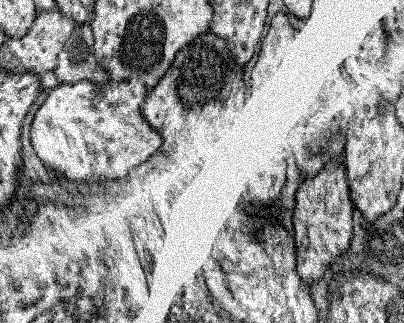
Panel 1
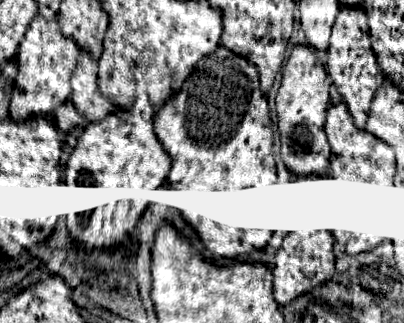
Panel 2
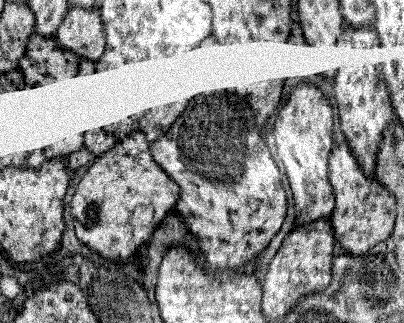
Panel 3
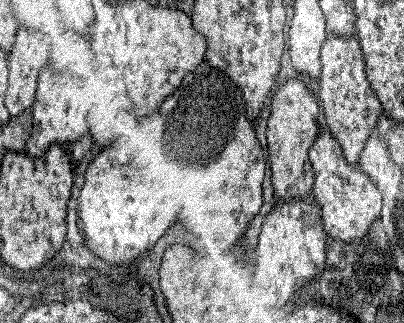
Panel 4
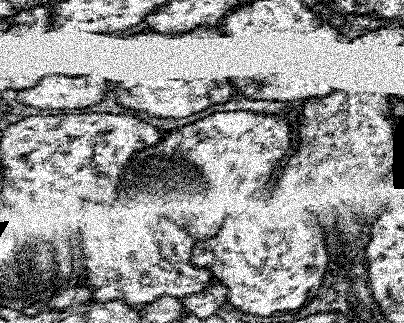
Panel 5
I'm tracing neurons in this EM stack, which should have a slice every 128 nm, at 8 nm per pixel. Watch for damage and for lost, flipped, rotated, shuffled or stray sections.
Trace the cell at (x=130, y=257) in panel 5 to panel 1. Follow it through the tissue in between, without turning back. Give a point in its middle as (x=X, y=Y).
(x=153, y=3)

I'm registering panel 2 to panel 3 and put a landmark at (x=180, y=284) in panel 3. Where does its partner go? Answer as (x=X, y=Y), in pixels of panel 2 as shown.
(x=175, y=285)

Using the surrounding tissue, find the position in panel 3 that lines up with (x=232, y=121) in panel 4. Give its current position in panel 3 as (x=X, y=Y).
(x=243, y=144)

